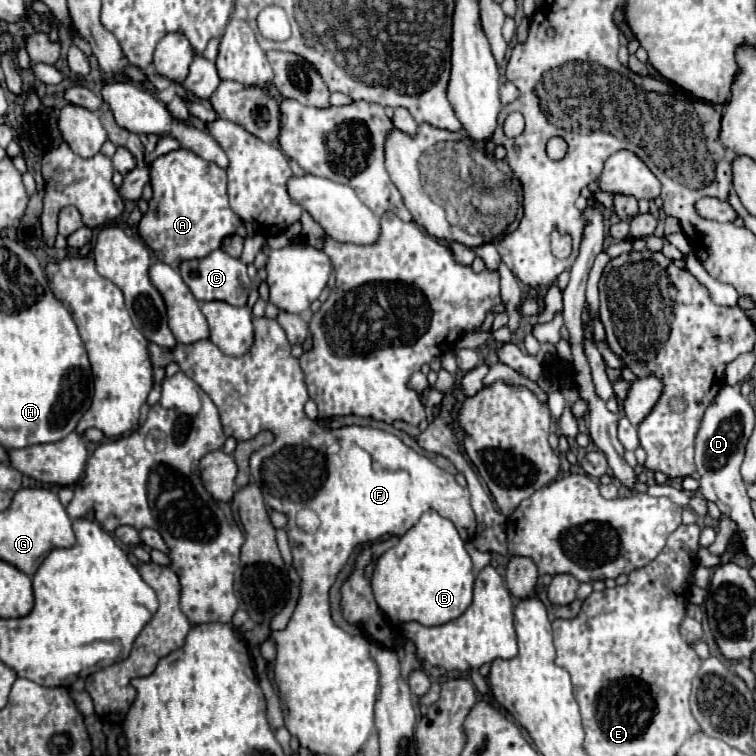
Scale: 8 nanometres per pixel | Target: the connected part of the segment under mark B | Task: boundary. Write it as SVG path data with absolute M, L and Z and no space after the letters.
M426 512L396 546L386 550L372 574L378 608L394 622L440 626L456 620L472 604L472 560L454 524L438 512Z

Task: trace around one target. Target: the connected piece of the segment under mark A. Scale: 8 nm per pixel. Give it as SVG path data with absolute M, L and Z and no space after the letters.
M186 148L158 156L150 164L150 182L154 196L138 224L138 232L154 256L174 270L178 270L182 260L208 256L240 226L240 218L228 206L226 170Z

